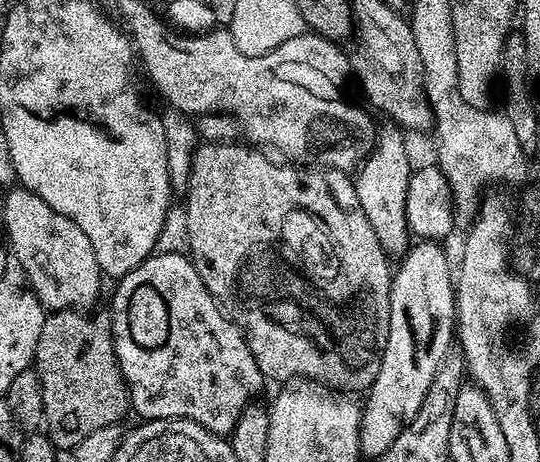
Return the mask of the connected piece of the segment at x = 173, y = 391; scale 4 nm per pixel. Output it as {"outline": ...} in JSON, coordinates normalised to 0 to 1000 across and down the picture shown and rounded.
{"outline":[[[287,545],[272,556],[259,578],[252,578],[237,595],[230,595],[211,626],[211,662],[200,669],[204,680],[204,714],[211,721],[211,758],[219,771],[219,792],[226,816],[233,823],[233,846],[241,853],[241,874],[246,892],[257,894],[257,905],[272,911],[304,911],[309,907],[335,907],[341,911],[361,911],[370,924],[378,924],[387,937],[422,942],[437,924],[437,907],[444,907],[444,890],[452,890],[456,877],[472,866],[470,859],[485,842],[489,818],[481,794],[474,794],[474,777],[459,751],[446,712],[411,675],[404,649],[378,621],[370,595],[363,587],[359,567],[350,554],[333,548]]]}

